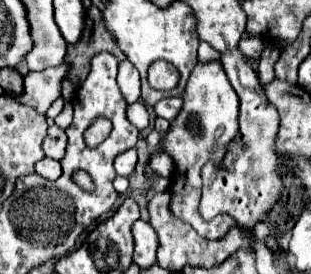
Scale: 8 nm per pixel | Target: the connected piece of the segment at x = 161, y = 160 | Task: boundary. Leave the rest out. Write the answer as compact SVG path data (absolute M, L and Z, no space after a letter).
M161 153L161 155L153 155L151 157L149 167L155 173L159 173L161 177L171 177L173 175L173 169L175 169L175 163L173 163L173 159L167 153Z

